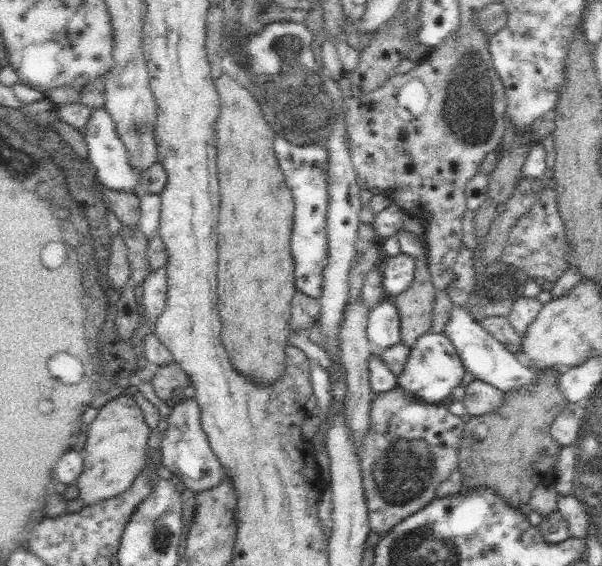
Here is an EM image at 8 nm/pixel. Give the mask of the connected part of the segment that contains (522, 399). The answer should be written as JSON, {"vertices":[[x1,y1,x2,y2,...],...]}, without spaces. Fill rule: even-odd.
{"vertices":[[548,367,536,371,540,374,536,384,505,393,503,405,491,412,493,416,507,416,509,420,489,420,491,426,484,426,483,431,480,427,475,427,480,425,473,422,467,424,469,431,462,434,458,456,458,468,462,474,461,490,488,486,496,490,511,507,521,508,523,504,529,504,534,488,540,484,553,484,553,468,559,458,561,446,551,436,550,426,569,403,558,385,562,374,560,370],[527,412,533,412,533,416,519,416]]}

